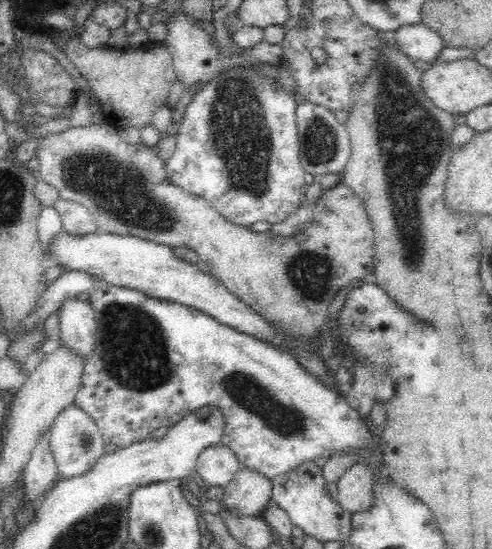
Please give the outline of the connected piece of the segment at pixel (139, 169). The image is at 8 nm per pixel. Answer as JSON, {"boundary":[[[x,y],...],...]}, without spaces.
{"boundary":[[[90,124],[89,126],[76,126],[68,127],[66,130],[59,133],[48,133],[41,135],[38,139],[40,142],[36,148],[34,158],[38,159],[39,167],[34,172],[37,176],[37,180],[42,180],[48,185],[52,185],[54,190],[58,191],[59,198],[69,201],[74,201],[85,206],[97,220],[98,224],[101,225],[100,230],[108,234],[117,235],[132,235],[140,237],[152,242],[157,242],[161,245],[168,245],[171,247],[185,246],[194,252],[198,253],[198,258],[202,262],[206,262],[206,266],[210,269],[211,275],[219,280],[223,286],[230,292],[234,297],[240,298],[242,302],[251,306],[258,314],[261,314],[266,320],[269,320],[278,330],[281,330],[283,334],[291,336],[293,340],[297,340],[297,344],[300,344],[302,340],[308,340],[308,338],[314,338],[318,332],[322,332],[324,324],[329,320],[328,307],[332,304],[333,300],[337,298],[342,288],[348,286],[352,287],[352,284],[356,280],[363,280],[367,277],[370,272],[374,270],[374,245],[375,245],[375,232],[371,227],[371,222],[367,217],[367,212],[364,208],[364,203],[360,200],[358,195],[354,194],[354,191],[344,184],[335,184],[335,187],[330,187],[327,191],[323,191],[322,196],[316,201],[315,208],[313,210],[314,215],[308,226],[296,234],[296,236],[280,236],[279,234],[272,234],[271,231],[255,232],[253,229],[243,227],[232,222],[228,222],[217,210],[212,208],[212,205],[204,200],[184,190],[180,186],[176,186],[170,179],[165,169],[165,163],[157,156],[155,148],[148,147],[144,143],[140,144],[128,144],[124,142],[123,138],[119,135],[117,128],[107,124]]]}

